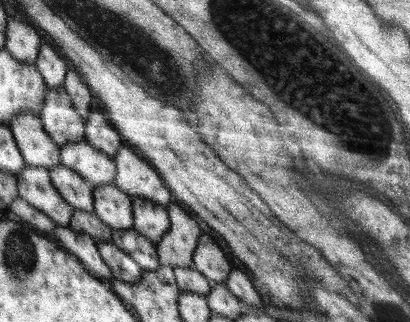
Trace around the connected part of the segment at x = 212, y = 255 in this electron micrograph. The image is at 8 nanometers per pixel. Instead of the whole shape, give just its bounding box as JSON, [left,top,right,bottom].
[193,232,232,285]

